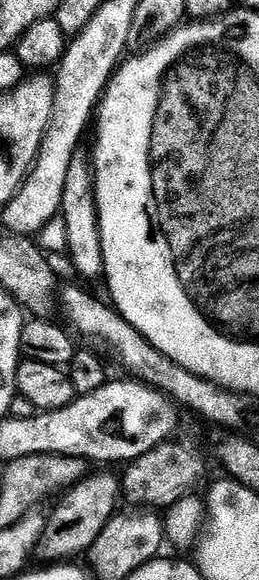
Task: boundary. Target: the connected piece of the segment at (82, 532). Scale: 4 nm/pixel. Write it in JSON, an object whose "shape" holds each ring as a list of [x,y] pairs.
{"shape":[[[92,473],[85,481],[78,481],[63,494],[65,497],[61,499],[60,506],[57,507],[52,517],[50,515],[50,520],[45,524],[44,533],[40,537],[38,546],[39,556],[44,556],[45,562],[50,563],[59,559],[72,559],[75,558],[72,556],[78,553],[87,554],[91,550],[93,543],[98,539],[98,535],[102,535],[106,523],[110,523],[110,519],[115,517],[118,512],[116,504],[119,503],[120,497],[122,498],[122,481],[117,474],[115,477],[112,473]]]}

